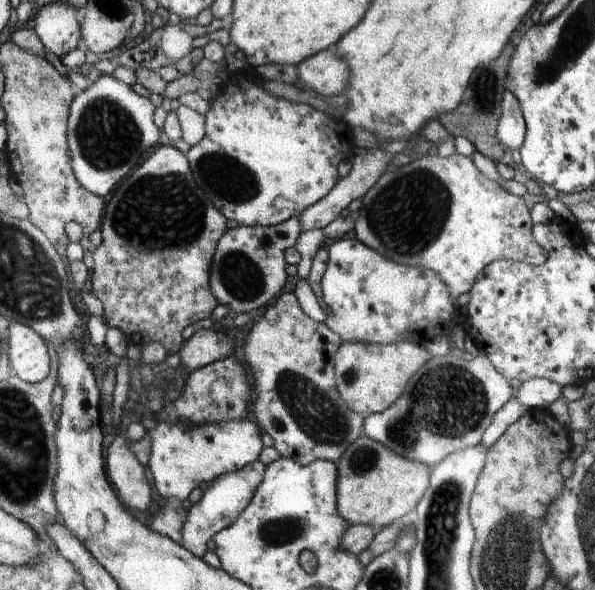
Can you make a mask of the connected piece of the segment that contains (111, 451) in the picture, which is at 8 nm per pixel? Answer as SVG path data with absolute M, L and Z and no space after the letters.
M116 434L108 448L108 477L111 477L113 489L117 497L127 509L136 509L140 514L147 514L146 509L152 503L152 491L145 475L145 467L136 459L132 449L128 447L128 438Z

